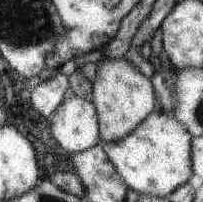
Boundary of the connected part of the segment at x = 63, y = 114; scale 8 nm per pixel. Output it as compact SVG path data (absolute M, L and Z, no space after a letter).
M74 95L64 99L48 119L52 141L70 155L101 144L99 113L93 101Z

